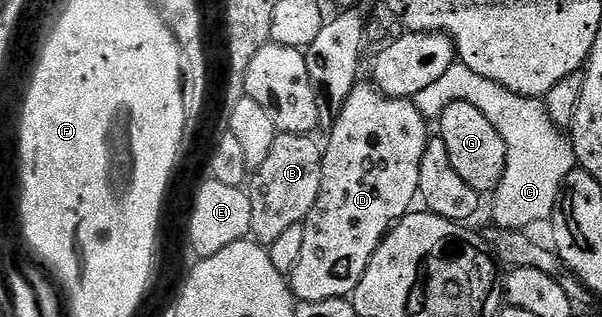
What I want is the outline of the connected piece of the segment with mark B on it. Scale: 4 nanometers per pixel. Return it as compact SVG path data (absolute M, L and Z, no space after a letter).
M279 134L272 144L272 152L268 152L268 160L264 160L264 164L260 164L258 170L253 171L248 179L248 193L250 196L250 203L252 204L252 224L250 225L250 234L253 241L257 242L259 246L269 247L276 244L276 239L280 237L288 228L293 228L296 224L305 223L308 212L312 212L312 204L316 204L316 200L320 196L320 180L322 179L322 151L323 147L314 143L315 139L308 134Z

